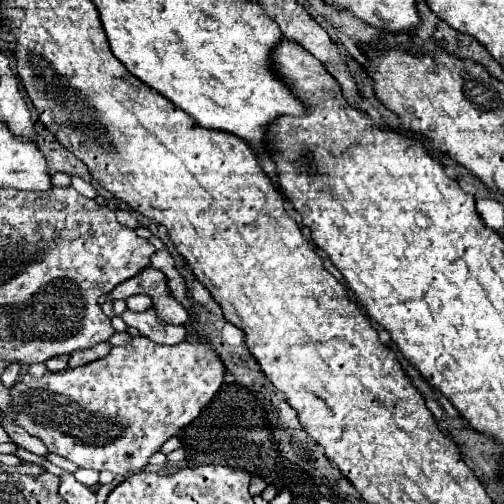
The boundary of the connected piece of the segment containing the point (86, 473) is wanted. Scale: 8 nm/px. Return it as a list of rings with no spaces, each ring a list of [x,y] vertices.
[[[80,468],[80,470],[74,472],[74,478],[76,478],[80,484],[88,486],[88,488],[98,484],[98,472],[96,472],[96,470],[84,470],[84,468]]]

